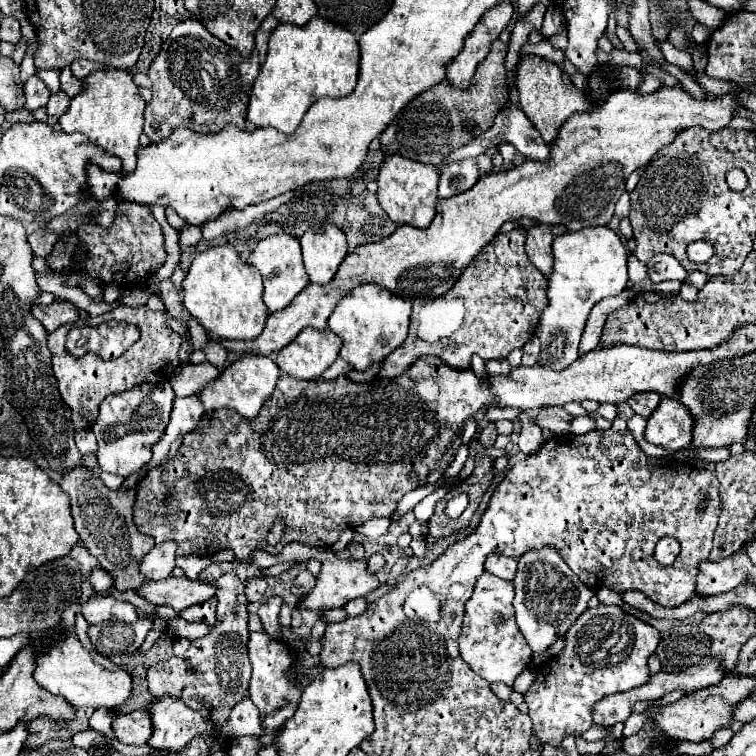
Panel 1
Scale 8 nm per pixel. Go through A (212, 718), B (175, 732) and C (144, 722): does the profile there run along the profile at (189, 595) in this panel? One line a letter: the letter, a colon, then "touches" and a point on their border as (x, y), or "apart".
A: touches (216, 590)
B: apart
C: apart

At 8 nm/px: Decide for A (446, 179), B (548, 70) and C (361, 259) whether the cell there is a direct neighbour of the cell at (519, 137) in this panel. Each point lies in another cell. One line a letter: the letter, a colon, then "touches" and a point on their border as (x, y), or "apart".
A: touches (460, 160)
B: touches (533, 124)
C: touches (539, 160)

